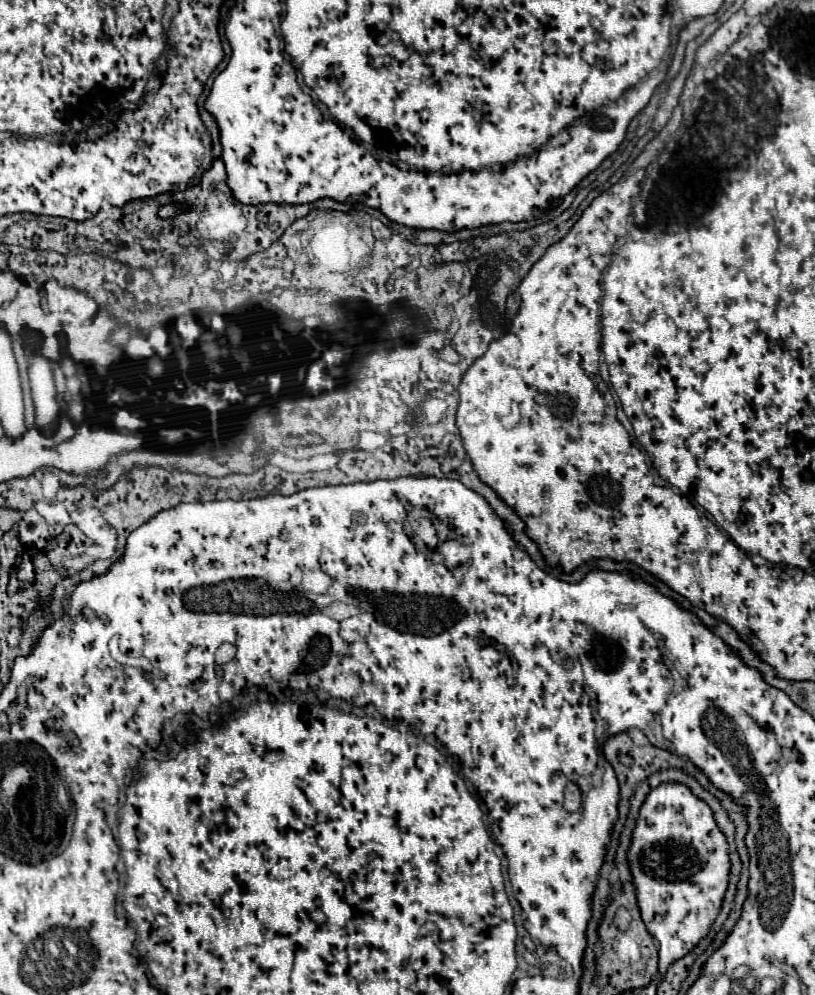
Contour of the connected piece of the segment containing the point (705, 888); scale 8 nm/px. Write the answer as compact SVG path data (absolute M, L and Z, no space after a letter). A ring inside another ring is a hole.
M667 782L645 798L631 834L629 868L641 918L659 944L659 978L675 960L697 946L719 914L729 876L727 848L711 808L695 798L687 786Z

